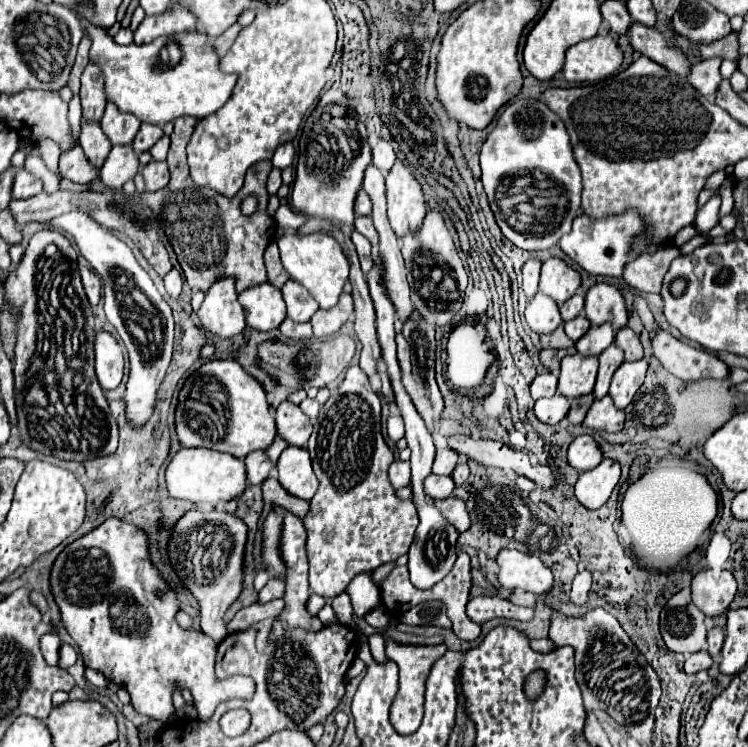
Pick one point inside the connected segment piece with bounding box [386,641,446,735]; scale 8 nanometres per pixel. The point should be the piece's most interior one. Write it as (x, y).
(406, 711)

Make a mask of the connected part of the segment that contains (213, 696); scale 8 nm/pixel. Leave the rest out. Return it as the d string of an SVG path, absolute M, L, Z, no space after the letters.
M106 519L100 527L84 535L82 539L68 545L56 559L52 567L52 593L62 613L62 623L66 625L68 633L80 647L84 665L104 673L104 677L118 687L124 687L130 697L132 705L140 715L152 717L156 721L166 723L174 713L172 705L172 691L188 689L192 691L198 719L208 719L218 703L230 697L250 699L254 693L252 678L242 675L233 676L220 681L214 674L216 660L215 641L204 633L198 631L184 631L176 623L178 613L178 597L168 587L164 577L152 565L150 559L150 545L146 531L138 529L132 523L122 519Z

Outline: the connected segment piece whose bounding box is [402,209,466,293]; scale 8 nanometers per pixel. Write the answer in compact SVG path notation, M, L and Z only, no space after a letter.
M432 209L428 211L428 215L424 217L424 223L420 225L420 231L416 231L416 235L406 235L402 239L402 257L406 263L406 271L408 271L408 281L410 285L414 283L412 277L412 263L414 263L414 255L418 251L430 251L440 255L446 265L456 271L456 285L458 291L464 293L466 289L466 269L458 257L458 251L454 247L454 239L444 223L444 217Z

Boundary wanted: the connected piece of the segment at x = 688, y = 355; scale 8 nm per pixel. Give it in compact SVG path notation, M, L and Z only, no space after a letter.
M666 331L654 333L652 349L662 367L684 381L698 381L704 377L726 379L730 371L714 353L690 347Z

